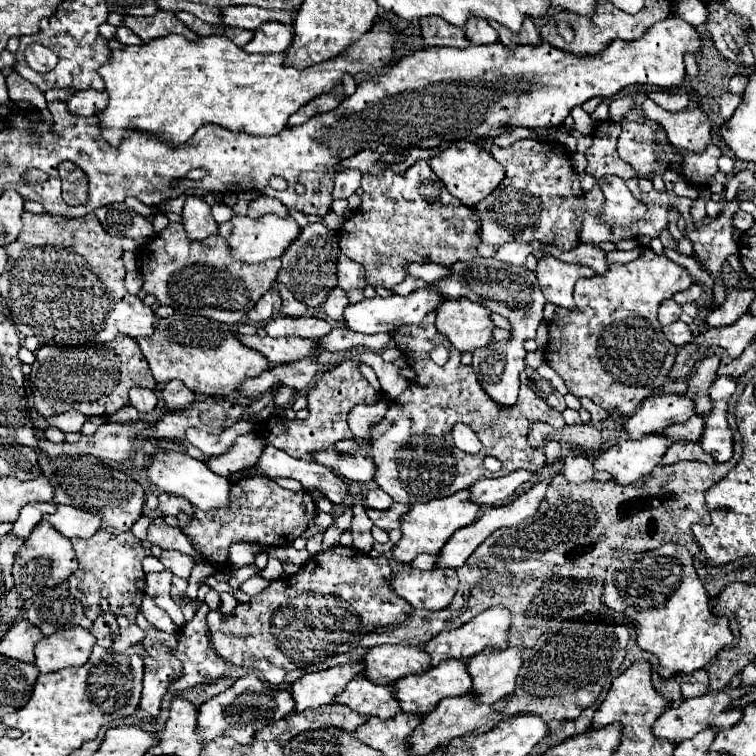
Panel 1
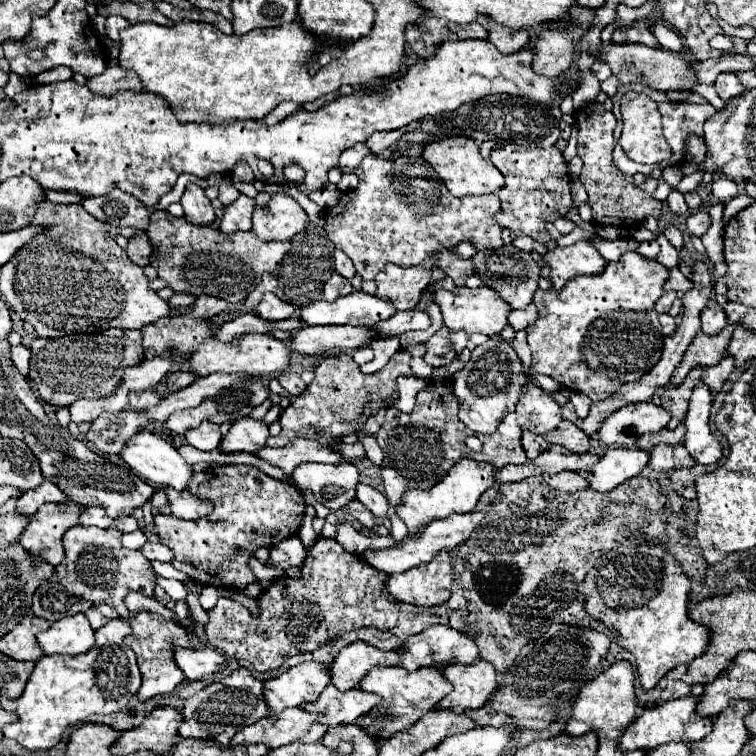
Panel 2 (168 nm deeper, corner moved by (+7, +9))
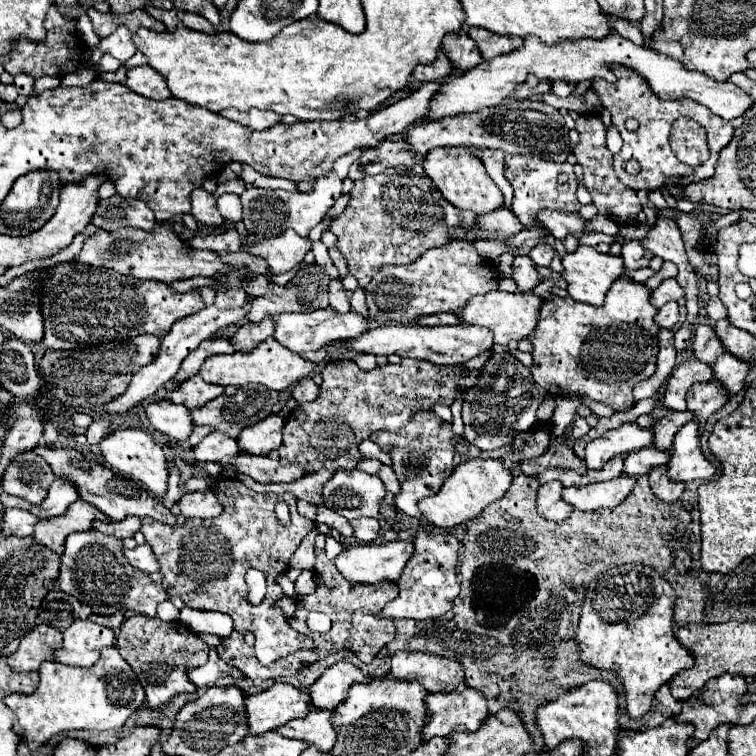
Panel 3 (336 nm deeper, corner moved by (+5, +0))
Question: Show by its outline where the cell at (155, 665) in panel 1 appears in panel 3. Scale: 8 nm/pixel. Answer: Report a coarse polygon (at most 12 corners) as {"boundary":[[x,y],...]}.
{"boundary":[[129,615],[117,649],[151,709],[195,693],[209,645],[185,623]]}

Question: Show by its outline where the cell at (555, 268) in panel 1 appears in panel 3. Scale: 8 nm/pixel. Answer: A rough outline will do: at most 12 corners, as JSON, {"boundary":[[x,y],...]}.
{"boundary":[[577,247],[563,257],[573,299],[603,305],[623,277],[621,255]]}

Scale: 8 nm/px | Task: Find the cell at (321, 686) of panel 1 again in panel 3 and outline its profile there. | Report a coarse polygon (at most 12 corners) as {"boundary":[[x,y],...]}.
{"boundary":[[275,683],[245,699],[249,735],[311,711],[305,689]]}

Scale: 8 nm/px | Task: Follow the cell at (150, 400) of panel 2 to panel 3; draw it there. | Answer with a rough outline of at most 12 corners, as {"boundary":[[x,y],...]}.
{"boundary":[[153,401],[145,413],[175,441],[193,433],[191,413],[171,401]]}

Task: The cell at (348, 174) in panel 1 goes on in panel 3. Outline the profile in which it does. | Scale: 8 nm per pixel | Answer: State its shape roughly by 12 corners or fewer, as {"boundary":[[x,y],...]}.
{"boundary":[[383,141],[363,151],[349,179],[381,173],[389,167],[421,163],[405,141]]}

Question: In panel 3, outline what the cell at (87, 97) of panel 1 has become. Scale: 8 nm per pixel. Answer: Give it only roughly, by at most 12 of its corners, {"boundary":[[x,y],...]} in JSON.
{"boundary":[[153,67],[127,73],[131,91],[149,99],[173,97],[167,81]]}

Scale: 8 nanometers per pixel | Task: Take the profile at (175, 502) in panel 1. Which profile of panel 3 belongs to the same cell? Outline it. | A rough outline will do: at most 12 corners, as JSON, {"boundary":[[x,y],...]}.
{"boundary":[[193,491],[179,499],[185,517],[213,519],[223,505],[209,491]]}

